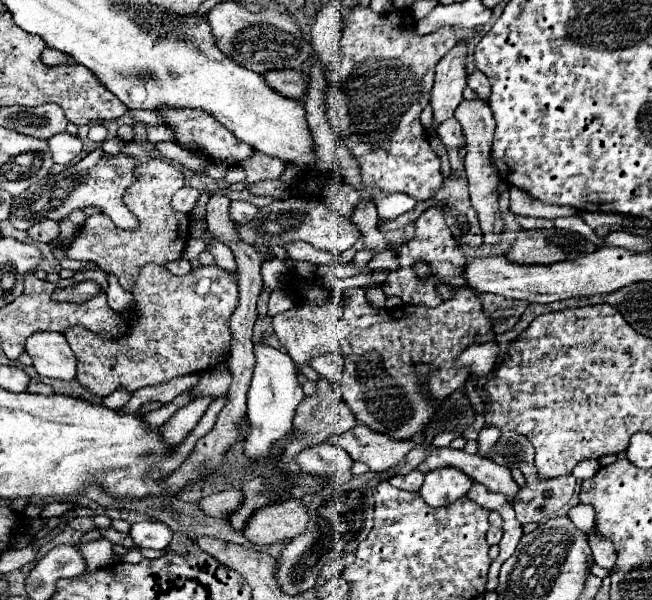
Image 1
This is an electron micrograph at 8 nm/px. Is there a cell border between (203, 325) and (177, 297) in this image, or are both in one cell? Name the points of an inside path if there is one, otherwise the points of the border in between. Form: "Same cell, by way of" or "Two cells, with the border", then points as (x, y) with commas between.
Same cell, by way of (187, 298)

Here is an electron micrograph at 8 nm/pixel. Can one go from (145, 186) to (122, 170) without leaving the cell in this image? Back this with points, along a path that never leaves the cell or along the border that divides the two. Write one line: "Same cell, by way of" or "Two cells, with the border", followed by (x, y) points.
Two cells, with the border (140, 226), (138, 217), (133, 215), (127, 204), (124, 204), (124, 194), (136, 183), (137, 176), (135, 171), (139, 164)

